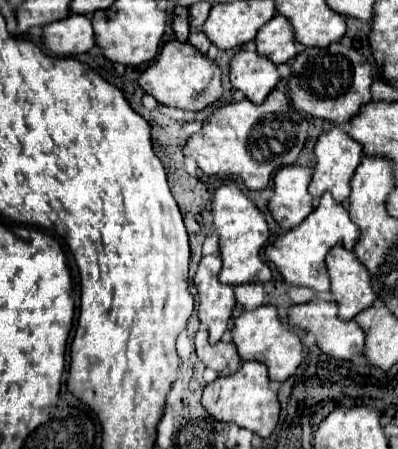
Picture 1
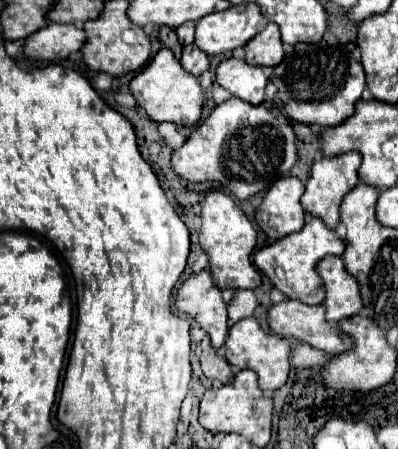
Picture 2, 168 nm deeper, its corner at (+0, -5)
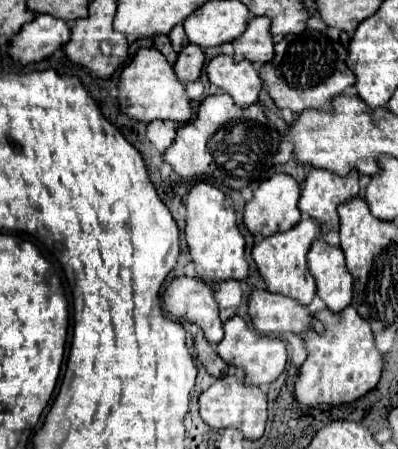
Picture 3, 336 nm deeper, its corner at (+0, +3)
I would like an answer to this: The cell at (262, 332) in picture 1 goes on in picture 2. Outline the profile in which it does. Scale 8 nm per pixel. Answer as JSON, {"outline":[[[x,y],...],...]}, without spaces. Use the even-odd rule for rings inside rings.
{"outline":[[[244,318],[240,322],[236,322],[226,338],[224,344],[224,358],[238,368],[250,368],[258,374],[258,384],[262,390],[278,390],[280,386],[286,384],[288,372],[290,372],[290,342],[276,336],[276,334],[268,334],[260,328],[260,324],[254,318]]]}

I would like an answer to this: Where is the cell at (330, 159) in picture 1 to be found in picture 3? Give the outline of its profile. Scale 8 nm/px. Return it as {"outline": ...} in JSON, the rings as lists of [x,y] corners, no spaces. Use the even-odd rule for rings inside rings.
{"outline":[[[312,168],[304,190],[300,196],[300,210],[310,218],[316,218],[322,226],[322,232],[338,230],[338,204],[350,200],[358,194],[358,172],[352,170],[348,176],[338,176],[334,172]]]}

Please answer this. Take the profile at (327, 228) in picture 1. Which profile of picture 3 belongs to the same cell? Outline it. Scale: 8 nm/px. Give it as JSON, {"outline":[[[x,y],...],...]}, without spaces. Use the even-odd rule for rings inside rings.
{"outline":[[[302,218],[290,230],[272,234],[268,238],[262,238],[252,248],[252,258],[254,258],[256,266],[258,266],[260,276],[268,284],[268,290],[278,292],[278,294],[286,294],[286,296],[298,300],[300,304],[310,304],[314,300],[316,284],[314,284],[314,276],[310,274],[310,270],[306,266],[306,254],[308,254],[312,242],[318,240],[320,236],[322,236],[322,228],[320,228],[318,220]]]}

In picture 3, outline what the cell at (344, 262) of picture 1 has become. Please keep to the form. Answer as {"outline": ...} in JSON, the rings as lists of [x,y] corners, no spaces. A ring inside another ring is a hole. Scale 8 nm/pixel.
{"outline":[[[322,238],[316,240],[308,252],[308,268],[316,280],[318,296],[332,312],[340,312],[352,302],[354,278],[338,246],[326,244]]]}

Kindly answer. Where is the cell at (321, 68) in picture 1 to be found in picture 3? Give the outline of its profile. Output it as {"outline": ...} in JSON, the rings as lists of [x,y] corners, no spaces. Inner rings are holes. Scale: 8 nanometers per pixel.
{"outline":[[[306,30],[300,36],[284,36],[276,44],[274,60],[260,68],[260,76],[278,108],[290,108],[296,114],[308,108],[330,112],[332,98],[356,84],[356,76],[346,66],[346,58],[348,50],[338,40],[338,34]]]}

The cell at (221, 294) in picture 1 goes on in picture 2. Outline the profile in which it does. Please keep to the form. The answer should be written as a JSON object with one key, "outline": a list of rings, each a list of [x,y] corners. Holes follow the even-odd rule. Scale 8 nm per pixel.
{"outline":[[[208,270],[192,274],[176,292],[176,308],[192,316],[202,330],[210,336],[212,346],[218,350],[228,334],[228,314],[222,292],[212,284]]]}

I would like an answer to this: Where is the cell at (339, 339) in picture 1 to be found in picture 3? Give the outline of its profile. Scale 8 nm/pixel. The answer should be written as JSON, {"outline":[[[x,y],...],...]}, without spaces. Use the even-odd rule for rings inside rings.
{"outline":[[[252,290],[250,318],[260,334],[324,332],[322,322],[308,310],[308,306],[268,290]]]}

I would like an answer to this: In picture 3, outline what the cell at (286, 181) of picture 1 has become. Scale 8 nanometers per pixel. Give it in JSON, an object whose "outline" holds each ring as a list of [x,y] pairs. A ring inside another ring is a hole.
{"outline":[[[274,174],[272,178],[258,184],[258,188],[254,190],[254,198],[246,202],[246,208],[244,208],[246,228],[252,234],[262,234],[262,236],[270,236],[270,234],[292,228],[302,218],[300,208],[298,208],[298,198],[300,198],[298,182],[288,174]]]}

